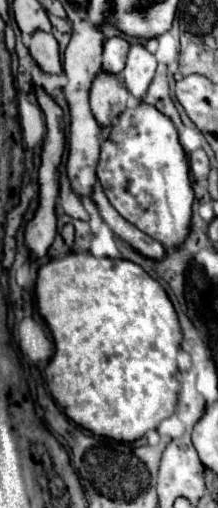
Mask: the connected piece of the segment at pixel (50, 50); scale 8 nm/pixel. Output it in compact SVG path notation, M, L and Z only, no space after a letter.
M36 31L30 39L30 55L38 63L38 67L44 73L62 73L62 63L60 63L60 51L58 51L58 41L54 39L52 33Z

